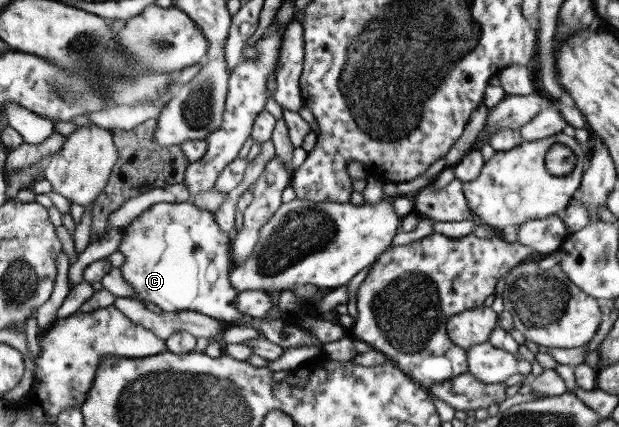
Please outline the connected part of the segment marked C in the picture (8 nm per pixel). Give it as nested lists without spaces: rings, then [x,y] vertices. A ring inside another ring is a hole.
[[[190,201],[183,203],[154,203],[148,209],[143,210],[138,217],[124,226],[122,239],[118,243],[117,251],[124,257],[124,262],[119,267],[122,279],[132,287],[136,300],[153,303],[162,312],[175,313],[180,311],[194,311],[224,322],[232,322],[233,325],[249,322],[252,329],[259,332],[268,341],[280,347],[318,346],[322,347],[315,336],[309,331],[283,322],[280,317],[275,320],[266,318],[251,318],[240,315],[236,311],[236,293],[229,280],[232,268],[231,261],[231,234],[222,233],[214,222],[214,216],[204,209],[198,209],[191,205]]]

